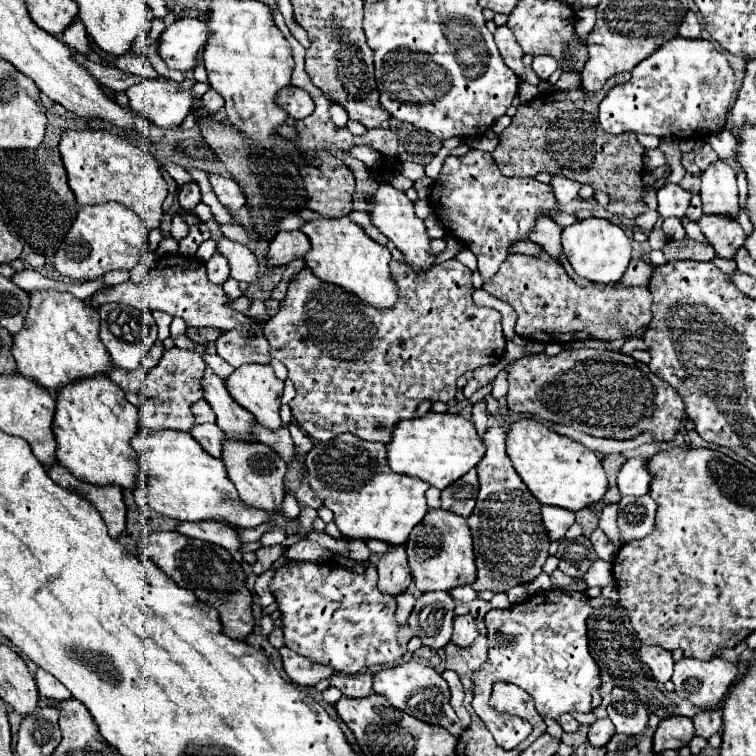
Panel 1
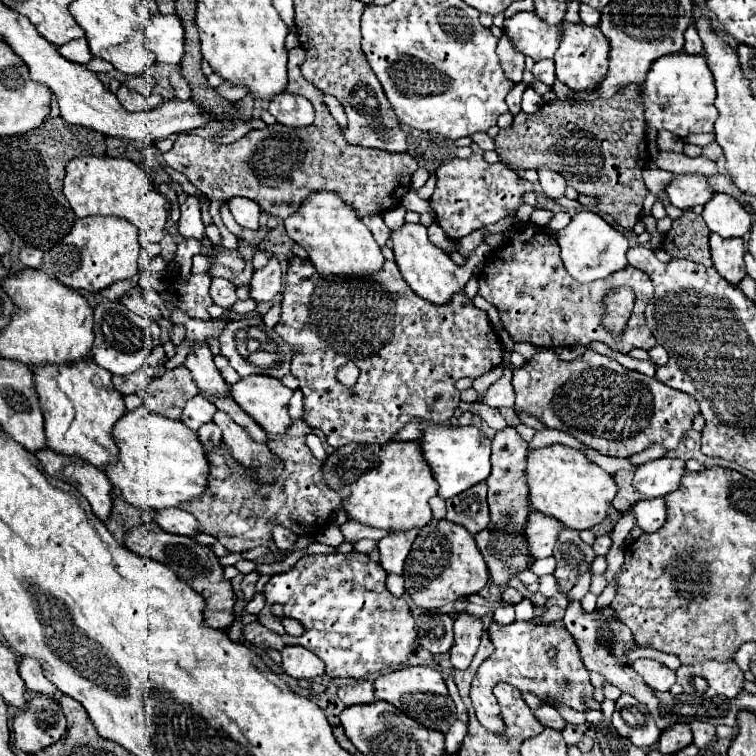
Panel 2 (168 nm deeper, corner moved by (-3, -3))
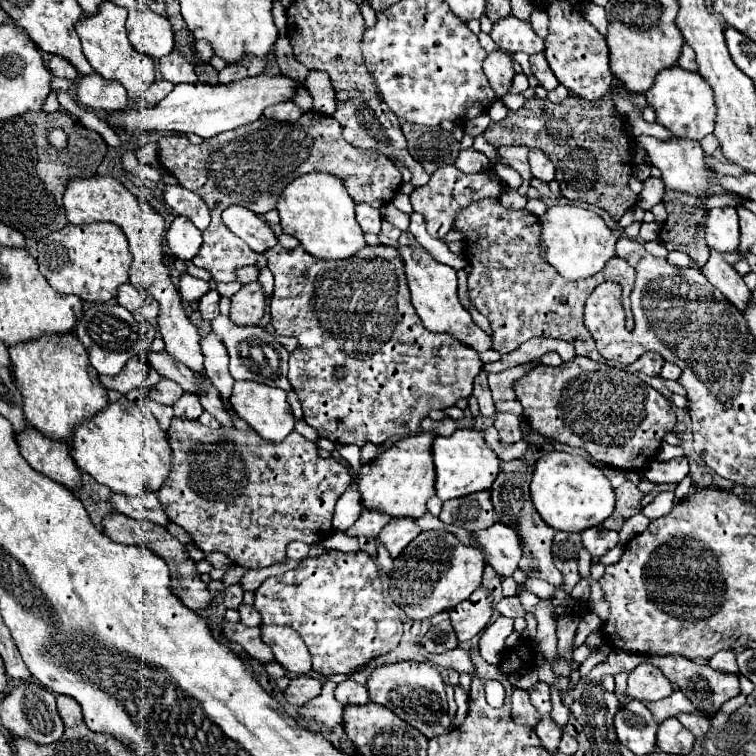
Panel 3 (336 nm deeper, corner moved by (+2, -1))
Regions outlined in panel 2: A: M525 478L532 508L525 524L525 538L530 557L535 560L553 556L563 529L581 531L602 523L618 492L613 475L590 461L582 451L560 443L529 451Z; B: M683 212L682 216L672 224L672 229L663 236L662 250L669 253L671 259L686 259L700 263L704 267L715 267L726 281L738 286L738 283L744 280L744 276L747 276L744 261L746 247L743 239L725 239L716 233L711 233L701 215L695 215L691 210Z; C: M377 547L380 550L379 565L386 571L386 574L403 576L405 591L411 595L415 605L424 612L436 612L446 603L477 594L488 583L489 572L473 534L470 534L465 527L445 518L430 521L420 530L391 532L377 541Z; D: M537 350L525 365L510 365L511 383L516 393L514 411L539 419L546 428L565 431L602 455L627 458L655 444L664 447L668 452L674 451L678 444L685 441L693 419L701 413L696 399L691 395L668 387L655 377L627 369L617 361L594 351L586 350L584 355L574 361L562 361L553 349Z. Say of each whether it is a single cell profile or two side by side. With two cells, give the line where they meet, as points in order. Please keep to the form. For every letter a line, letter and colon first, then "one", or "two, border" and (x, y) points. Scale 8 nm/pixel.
A: two, border (532, 509), (550, 514), (566, 527)
B: two, border (711, 233), (708, 236), (708, 245), (713, 266)
C: two, border (419, 530), (407, 552), (403, 565), (403, 575)
D: one

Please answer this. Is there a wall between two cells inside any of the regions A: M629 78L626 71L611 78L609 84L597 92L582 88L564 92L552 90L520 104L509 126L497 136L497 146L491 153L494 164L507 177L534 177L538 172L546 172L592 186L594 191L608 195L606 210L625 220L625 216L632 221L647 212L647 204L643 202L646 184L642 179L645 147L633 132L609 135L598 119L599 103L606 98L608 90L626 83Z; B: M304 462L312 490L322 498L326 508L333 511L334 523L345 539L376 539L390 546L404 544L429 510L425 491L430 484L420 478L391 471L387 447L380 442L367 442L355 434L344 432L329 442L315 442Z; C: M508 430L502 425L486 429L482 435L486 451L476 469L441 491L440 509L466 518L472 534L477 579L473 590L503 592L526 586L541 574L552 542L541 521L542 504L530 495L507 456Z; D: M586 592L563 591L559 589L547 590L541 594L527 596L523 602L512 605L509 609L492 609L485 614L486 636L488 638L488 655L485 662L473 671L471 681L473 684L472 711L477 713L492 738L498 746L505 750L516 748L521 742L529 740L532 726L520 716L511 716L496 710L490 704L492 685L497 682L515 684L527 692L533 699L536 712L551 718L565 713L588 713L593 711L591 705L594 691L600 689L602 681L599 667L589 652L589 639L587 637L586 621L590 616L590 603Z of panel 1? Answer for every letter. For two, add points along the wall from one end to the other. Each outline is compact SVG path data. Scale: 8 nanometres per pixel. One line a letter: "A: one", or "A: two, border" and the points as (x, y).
A: one
B: one
C: two, border (476, 469), (479, 484), (478, 494), (475, 506), (466, 519)
D: one

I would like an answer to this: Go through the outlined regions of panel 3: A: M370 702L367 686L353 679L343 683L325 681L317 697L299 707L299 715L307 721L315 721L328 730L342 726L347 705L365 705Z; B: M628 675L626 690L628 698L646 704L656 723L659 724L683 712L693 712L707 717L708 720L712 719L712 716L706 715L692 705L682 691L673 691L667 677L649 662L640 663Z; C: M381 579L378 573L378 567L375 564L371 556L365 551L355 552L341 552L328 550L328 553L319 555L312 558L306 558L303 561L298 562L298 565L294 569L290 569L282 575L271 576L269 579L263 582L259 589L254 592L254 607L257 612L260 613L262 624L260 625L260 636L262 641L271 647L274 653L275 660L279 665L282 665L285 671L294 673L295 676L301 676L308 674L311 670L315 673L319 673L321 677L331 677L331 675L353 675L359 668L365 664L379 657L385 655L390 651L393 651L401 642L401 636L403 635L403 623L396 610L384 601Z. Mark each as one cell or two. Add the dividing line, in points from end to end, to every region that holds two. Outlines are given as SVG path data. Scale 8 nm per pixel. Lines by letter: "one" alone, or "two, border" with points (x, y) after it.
A: two, border (337, 685), (333, 691), (333, 696), (345, 706)
B: two, border (674, 691), (664, 698), (646, 704)
C: two, border (262, 624), (291, 627), (304, 642), (310, 654), (312, 669)

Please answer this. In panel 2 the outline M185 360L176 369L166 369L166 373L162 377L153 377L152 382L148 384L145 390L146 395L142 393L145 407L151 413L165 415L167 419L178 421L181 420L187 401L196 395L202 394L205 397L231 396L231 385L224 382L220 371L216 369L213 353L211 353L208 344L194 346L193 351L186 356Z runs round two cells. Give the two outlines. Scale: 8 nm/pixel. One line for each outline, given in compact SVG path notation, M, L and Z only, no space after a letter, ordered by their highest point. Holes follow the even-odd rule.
M208 344L194 346L185 360L183 364L190 370L199 394L205 397L231 396L231 385L224 382L220 371L216 369Z
M184 364L166 369L162 377L153 377L145 391L146 395L142 393L145 407L172 421L181 420L187 401L199 395L190 370Z

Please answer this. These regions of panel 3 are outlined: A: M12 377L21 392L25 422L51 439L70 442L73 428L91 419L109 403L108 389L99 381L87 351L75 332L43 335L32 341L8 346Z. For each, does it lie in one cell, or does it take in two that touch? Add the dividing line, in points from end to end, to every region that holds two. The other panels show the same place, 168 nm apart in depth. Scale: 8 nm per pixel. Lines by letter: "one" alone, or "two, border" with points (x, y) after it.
A: one

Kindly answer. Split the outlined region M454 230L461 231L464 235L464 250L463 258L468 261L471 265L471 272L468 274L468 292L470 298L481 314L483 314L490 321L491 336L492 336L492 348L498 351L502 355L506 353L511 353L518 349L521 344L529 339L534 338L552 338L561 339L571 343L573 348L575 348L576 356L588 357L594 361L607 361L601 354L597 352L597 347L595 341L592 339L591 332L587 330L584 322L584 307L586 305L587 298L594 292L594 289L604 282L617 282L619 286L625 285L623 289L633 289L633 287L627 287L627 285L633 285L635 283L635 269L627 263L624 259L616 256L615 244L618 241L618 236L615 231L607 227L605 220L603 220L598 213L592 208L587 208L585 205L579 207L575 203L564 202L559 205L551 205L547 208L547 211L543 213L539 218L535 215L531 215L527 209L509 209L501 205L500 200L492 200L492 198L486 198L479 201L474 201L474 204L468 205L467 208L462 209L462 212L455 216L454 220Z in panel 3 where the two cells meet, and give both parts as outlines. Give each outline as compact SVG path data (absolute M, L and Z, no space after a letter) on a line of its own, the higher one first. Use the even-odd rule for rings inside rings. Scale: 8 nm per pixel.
M492 198L474 201L474 204L462 209L462 212L455 216L454 230L461 231L464 235L462 255L471 265L471 272L468 274L468 295L474 307L490 321L492 348L495 351L502 356L515 351L529 339L552 338L571 343L576 356L588 357L594 361L608 360L597 352L591 332L585 327L584 307L591 292L594 292L601 283L612 281L617 282L619 286L625 285L623 289L633 289L627 285L635 283L635 269L627 261L617 256L613 257L599 273L585 279L568 281L559 275L551 264L544 261L540 248L541 230L538 218L524 208L520 210L505 208L500 200Z
M567 202L554 204L548 207L538 220L544 261L551 264L557 273L568 281L591 277L599 273L607 261L616 257L615 244L619 237L592 208Z

